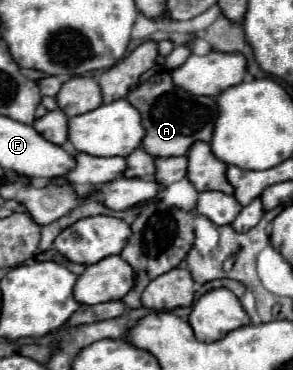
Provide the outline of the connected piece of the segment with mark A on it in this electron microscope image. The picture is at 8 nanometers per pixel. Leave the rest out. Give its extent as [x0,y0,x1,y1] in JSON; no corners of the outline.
[126,72,218,158]

